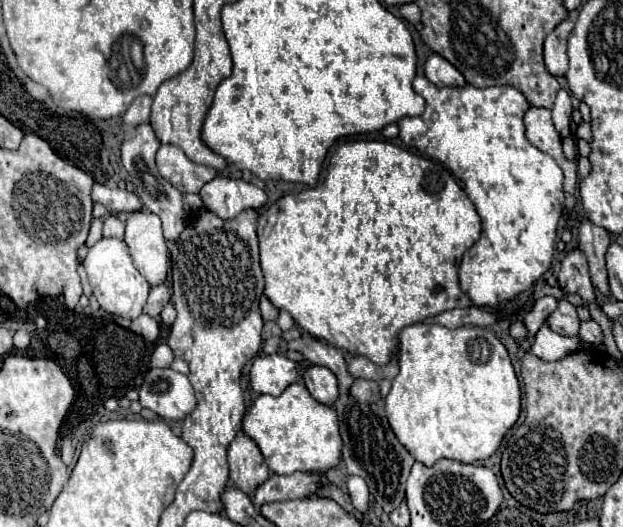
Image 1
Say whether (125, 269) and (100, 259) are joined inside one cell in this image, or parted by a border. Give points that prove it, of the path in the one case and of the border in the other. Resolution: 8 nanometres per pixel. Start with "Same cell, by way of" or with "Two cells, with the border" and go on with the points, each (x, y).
Same cell, by way of (110, 269)

